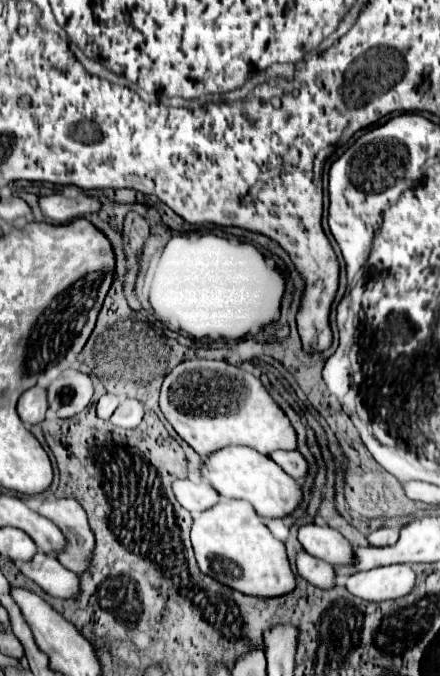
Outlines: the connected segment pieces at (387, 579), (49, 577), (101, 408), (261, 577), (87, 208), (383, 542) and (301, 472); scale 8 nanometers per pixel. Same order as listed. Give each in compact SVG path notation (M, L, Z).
M395 564L385 566L385 570L367 570L367 572L355 572L345 580L345 586L351 594L371 600L371 602L383 602L383 600L397 600L411 592L415 582L415 572L409 564Z
M37 552L37 556L31 562L17 564L19 570L37 582L47 594L55 598L69 598L77 594L77 580L79 576L75 572L69 572L55 556L47 556L43 552Z
M103 394L101 398L99 398L99 402L97 402L97 416L101 418L101 420L109 420L109 416L113 414L113 410L117 408L117 396L113 396L113 394Z
M221 496L217 506L201 512L191 528L191 544L199 570L241 594L273 598L295 588L285 544L269 532L255 508L245 500Z
M51 194L39 200L41 212L55 224L65 224L69 220L75 220L79 216L97 212L101 208L99 198L93 196L77 196L77 198L65 198L61 194Z
M379 528L375 530L373 534L369 534L369 546L391 546L395 544L399 538L399 532L397 530L391 530L391 528Z
M277 450L277 452L271 454L271 458L277 460L277 464L279 464L289 476L293 476L297 482L303 482L303 478L305 478L307 472L309 472L309 464L307 464L305 456L303 456L301 452L297 452L297 450L293 450L293 452Z

